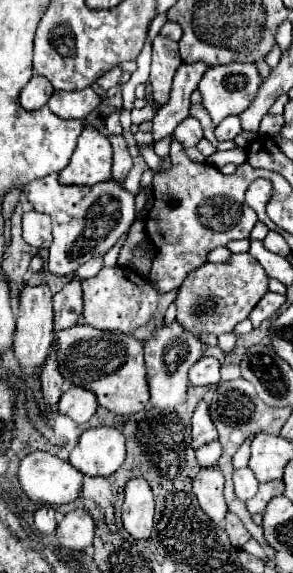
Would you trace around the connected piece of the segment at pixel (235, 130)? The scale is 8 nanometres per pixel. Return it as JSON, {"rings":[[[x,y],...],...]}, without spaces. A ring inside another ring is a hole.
{"rings":[[[227,116],[227,118],[215,128],[215,138],[217,138],[219,142],[225,142],[225,140],[233,140],[239,132],[241,132],[239,116]]]}

